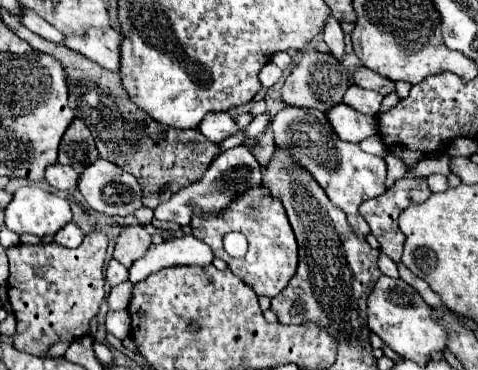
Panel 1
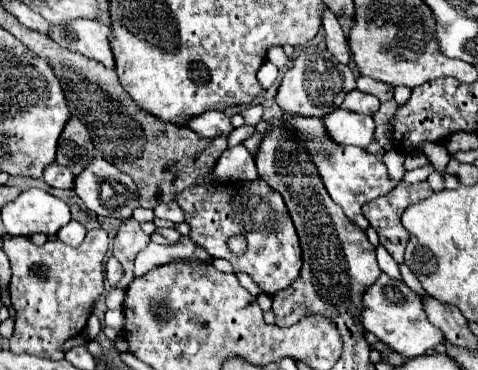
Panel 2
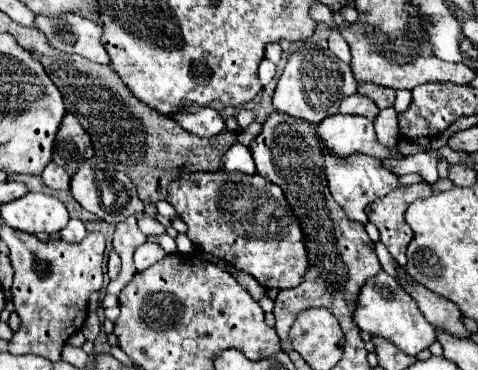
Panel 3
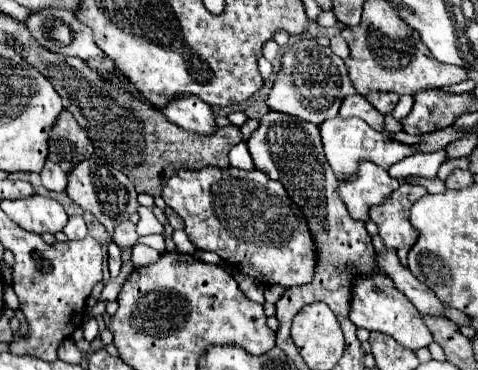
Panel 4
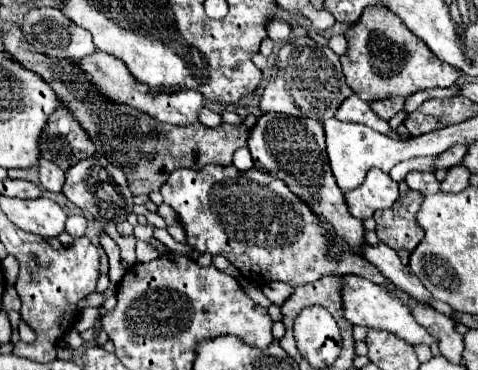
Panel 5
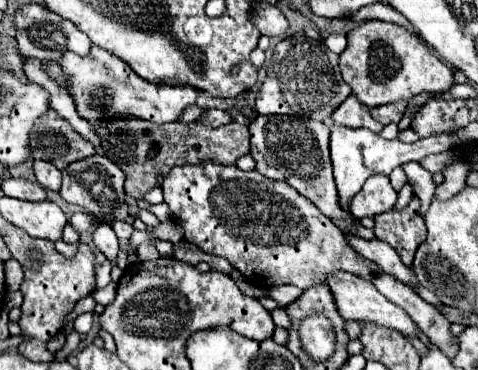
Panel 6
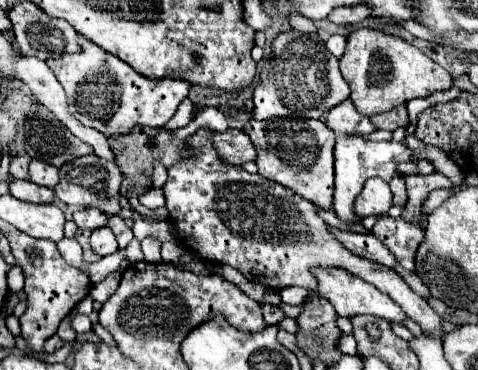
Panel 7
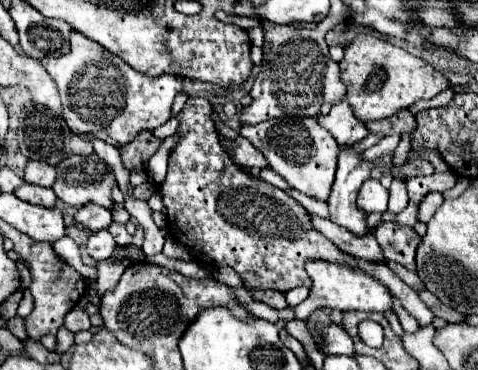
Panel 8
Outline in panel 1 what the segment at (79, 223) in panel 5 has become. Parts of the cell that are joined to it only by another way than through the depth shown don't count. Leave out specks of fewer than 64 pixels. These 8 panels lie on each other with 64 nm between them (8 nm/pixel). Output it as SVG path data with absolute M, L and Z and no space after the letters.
M70 222L70 224L64 226L60 232L56 232L54 242L60 244L60 246L64 246L64 248L78 248L80 242L82 242L82 238L84 238L82 230L80 230L74 222Z

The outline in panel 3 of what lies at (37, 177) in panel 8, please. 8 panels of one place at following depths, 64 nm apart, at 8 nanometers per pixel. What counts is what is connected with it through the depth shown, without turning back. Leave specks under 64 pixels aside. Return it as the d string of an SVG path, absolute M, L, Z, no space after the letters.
M50 162L44 172L42 172L42 178L44 178L44 184L54 188L54 190L68 190L70 188L70 176L64 168L60 168L58 164Z

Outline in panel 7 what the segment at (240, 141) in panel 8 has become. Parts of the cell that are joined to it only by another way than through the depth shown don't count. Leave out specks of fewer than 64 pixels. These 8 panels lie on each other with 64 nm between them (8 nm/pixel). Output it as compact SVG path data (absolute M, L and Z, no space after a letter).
M228 128L226 132L212 132L212 144L226 164L240 166L248 160L256 160L256 150L244 130Z

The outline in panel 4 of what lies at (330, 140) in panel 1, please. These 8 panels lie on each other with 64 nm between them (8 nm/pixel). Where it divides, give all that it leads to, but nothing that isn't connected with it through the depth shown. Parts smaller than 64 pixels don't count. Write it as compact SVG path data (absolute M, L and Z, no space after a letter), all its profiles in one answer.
M360 162L358 172L348 180L338 180L338 196L352 218L366 222L368 208L384 202L400 182L372 162Z

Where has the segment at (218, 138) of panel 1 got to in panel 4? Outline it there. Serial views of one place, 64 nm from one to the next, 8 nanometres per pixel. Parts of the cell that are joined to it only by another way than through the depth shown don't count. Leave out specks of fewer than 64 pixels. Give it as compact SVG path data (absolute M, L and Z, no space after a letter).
M184 96L180 100L172 100L168 106L160 108L160 112L176 126L204 136L216 132L216 126L218 126L214 120L216 114L212 112L212 108L196 96Z

